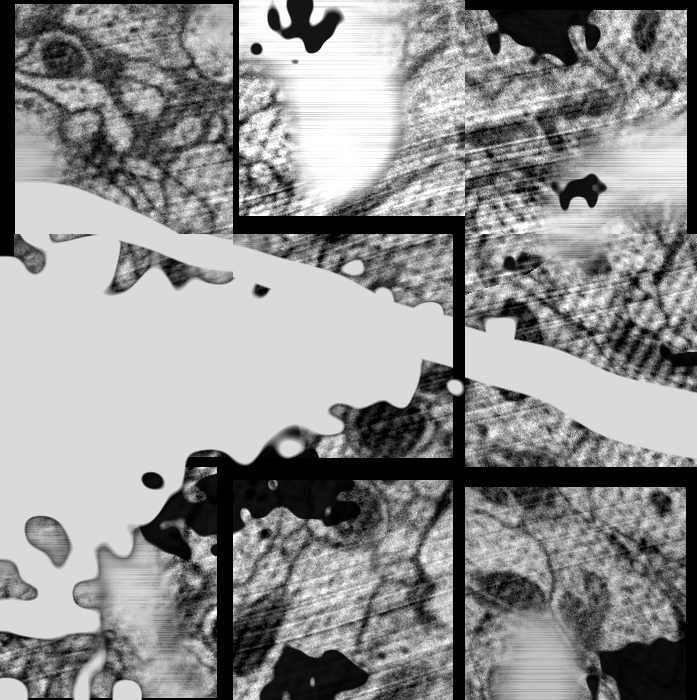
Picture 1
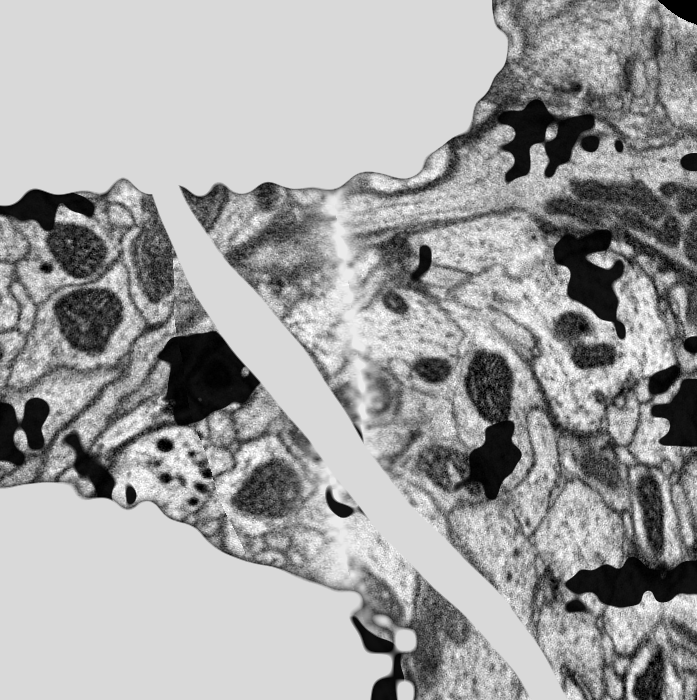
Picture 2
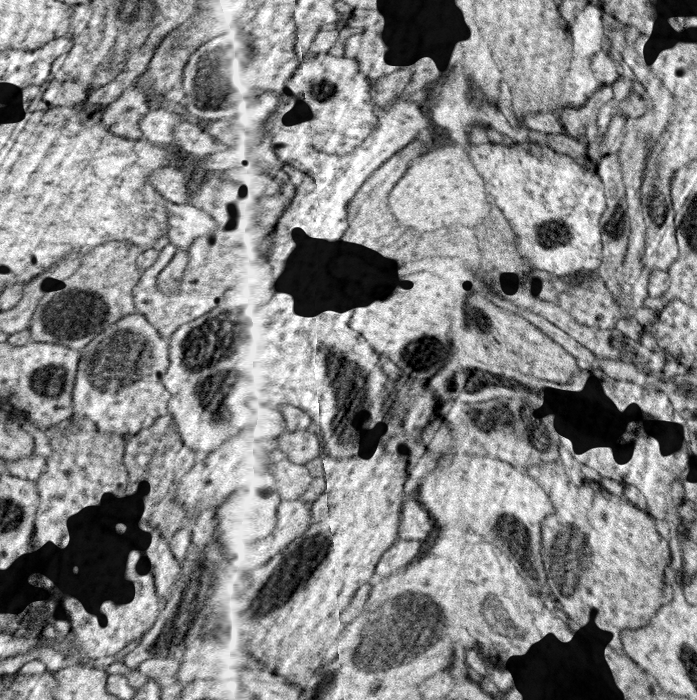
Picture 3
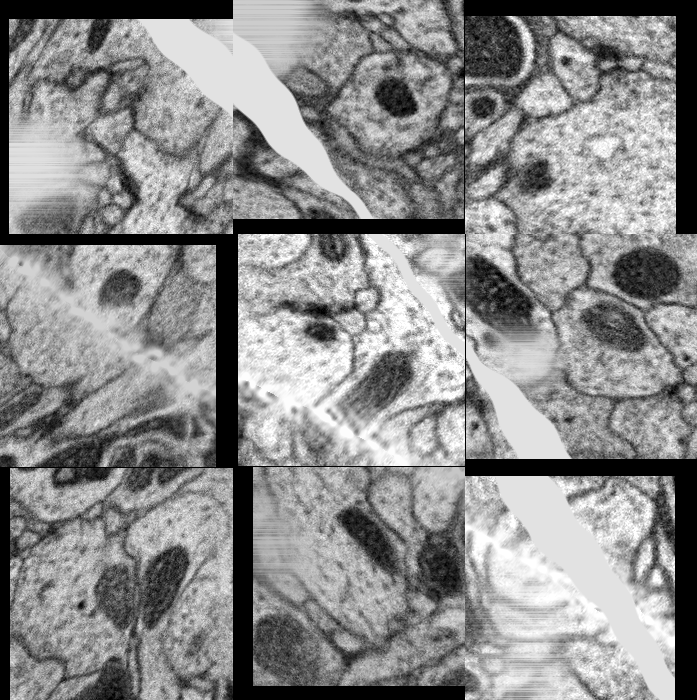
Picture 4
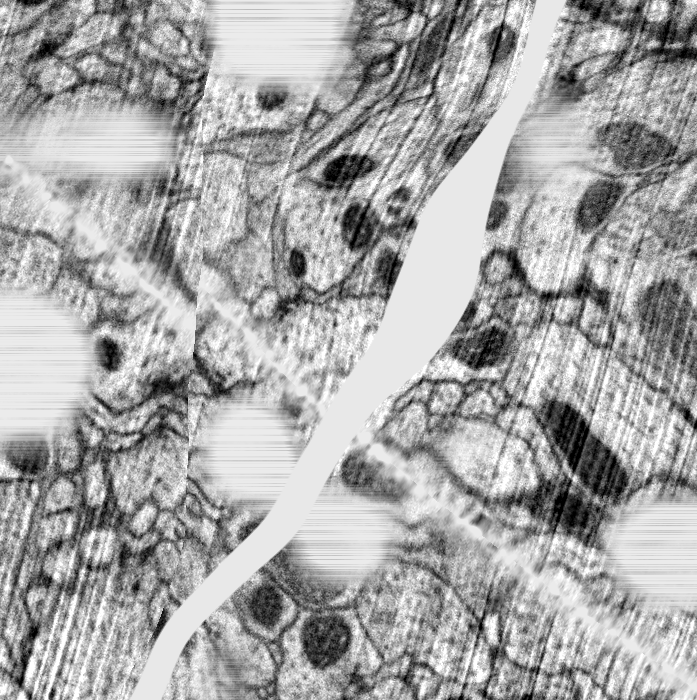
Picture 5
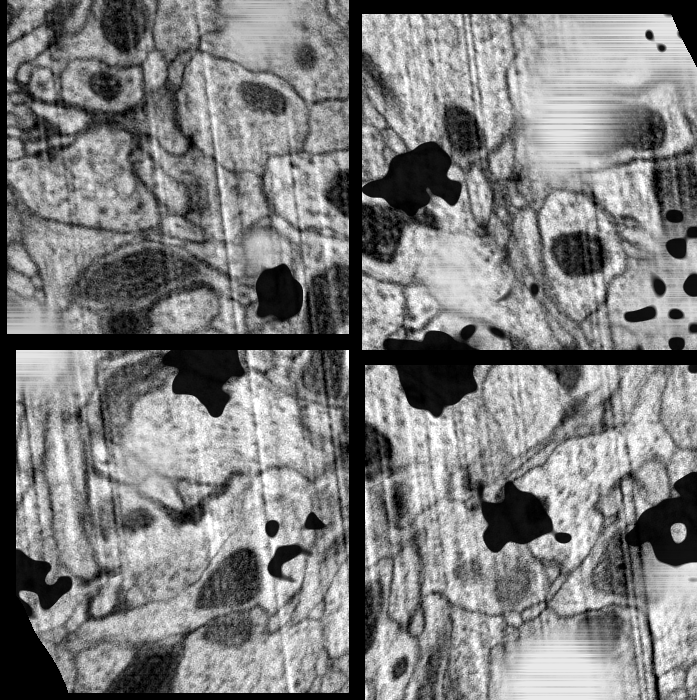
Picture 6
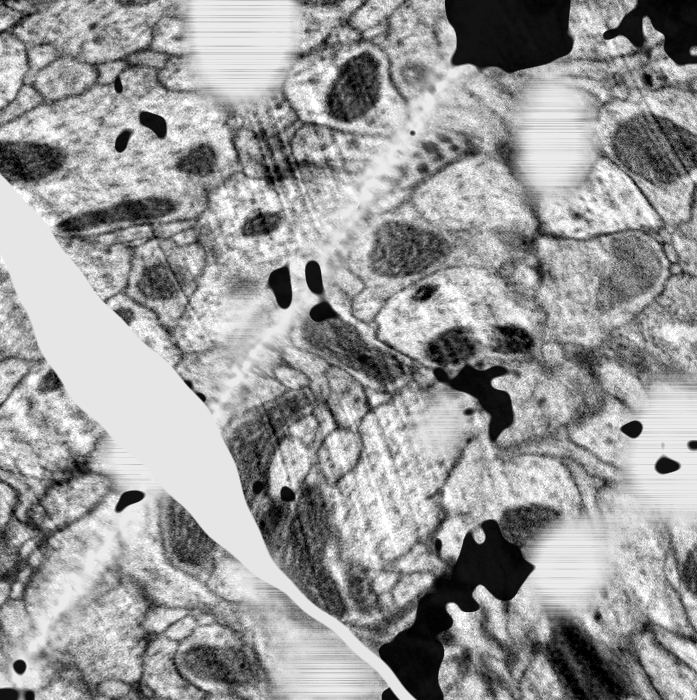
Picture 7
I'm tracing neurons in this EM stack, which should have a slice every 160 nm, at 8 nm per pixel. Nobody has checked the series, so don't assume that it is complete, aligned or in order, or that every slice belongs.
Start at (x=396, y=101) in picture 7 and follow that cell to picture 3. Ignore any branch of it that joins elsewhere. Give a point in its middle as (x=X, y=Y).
(x=325, y=100)

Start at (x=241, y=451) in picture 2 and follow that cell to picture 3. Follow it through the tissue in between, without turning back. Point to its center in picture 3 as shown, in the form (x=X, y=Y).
(x=300, y=354)

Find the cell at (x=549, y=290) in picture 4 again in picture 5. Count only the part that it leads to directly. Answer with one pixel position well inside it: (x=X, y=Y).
(x=164, y=468)

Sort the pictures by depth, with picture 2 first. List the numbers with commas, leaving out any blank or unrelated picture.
2, 1, 5, 3, 4, 6, 7

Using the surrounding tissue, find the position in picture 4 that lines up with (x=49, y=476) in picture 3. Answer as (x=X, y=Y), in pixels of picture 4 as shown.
(x=679, y=428)

